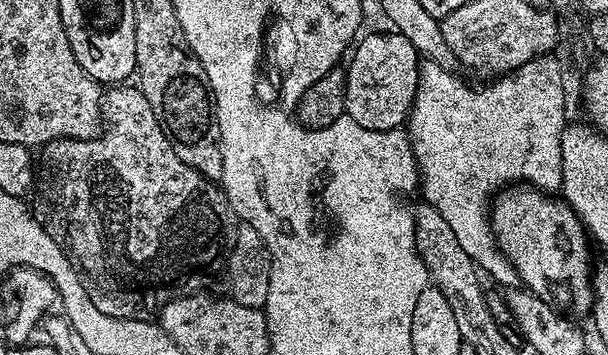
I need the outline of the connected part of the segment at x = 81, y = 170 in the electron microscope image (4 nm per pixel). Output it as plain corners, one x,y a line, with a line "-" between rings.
116,85
111,89
105,90
102,95
102,102
100,105
100,118
102,120
102,130
95,137
90,139
55,139
49,143
45,143
42,150
38,155
38,170
34,175
34,196
36,200
31,200
30,210
36,219
42,225
42,229
50,238
57,243
62,249
62,253
68,258
68,266
71,270
75,271
76,279
80,282
80,287
90,297
90,301
94,301
94,305
102,313
106,313
110,317
118,317
119,319
147,319
151,320
153,316
159,312
160,308
165,303
171,301
171,299
178,299
185,293
192,293
197,290
196,287
200,283
200,275
204,275
207,271
220,271
225,270
228,254
232,251
234,245
234,237
236,236
236,228
238,226
238,220
236,218
236,212
232,210
230,201
224,196
223,186
219,182
207,179
202,173
198,173
198,169
194,169
190,165
186,165
186,161
182,161
182,157
178,157
178,153
174,153
174,149
170,145
170,141
166,141
166,133
162,133
162,129
158,125
158,117
154,117
154,109
150,109
150,101
146,101
146,97
140,92
139,86
132,85

